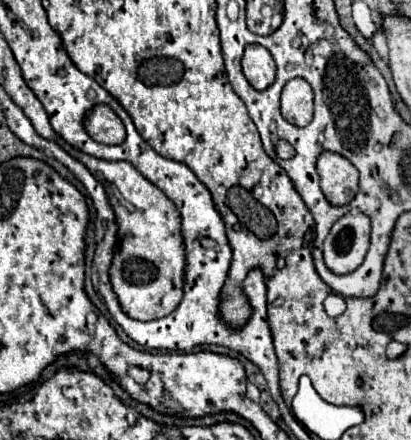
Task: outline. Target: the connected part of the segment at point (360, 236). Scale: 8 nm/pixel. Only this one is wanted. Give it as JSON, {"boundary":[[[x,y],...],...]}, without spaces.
{"boundary":[[[362,212],[344,214],[324,240],[324,262],[336,274],[354,272],[370,246],[370,218]]]}

